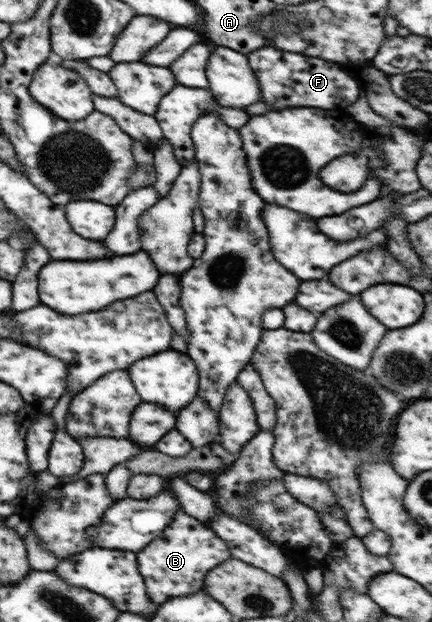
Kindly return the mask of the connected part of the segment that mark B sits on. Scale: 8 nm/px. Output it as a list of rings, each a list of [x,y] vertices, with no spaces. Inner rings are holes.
[[[178,509],[172,523],[166,527],[161,537],[153,541],[137,554],[139,573],[144,578],[148,598],[160,605],[176,597],[185,597],[203,589],[204,577],[218,563],[230,560],[230,549],[210,527],[192,519],[186,511]]]

